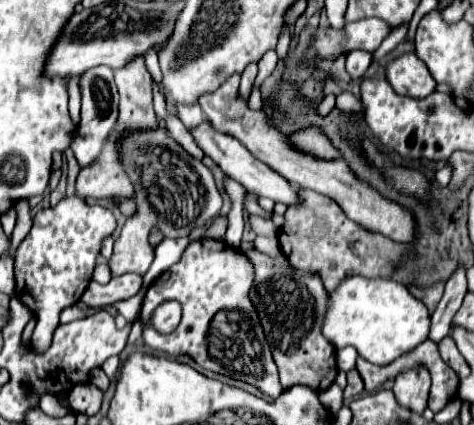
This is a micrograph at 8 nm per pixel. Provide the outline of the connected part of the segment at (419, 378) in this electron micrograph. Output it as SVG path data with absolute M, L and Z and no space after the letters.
M424 368L418 370L404 370L394 380L394 396L400 406L408 406L408 390L428 390L430 388L430 374Z

